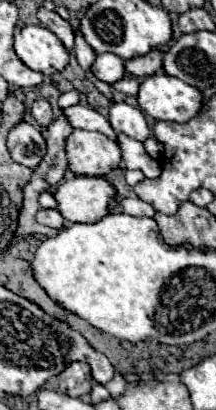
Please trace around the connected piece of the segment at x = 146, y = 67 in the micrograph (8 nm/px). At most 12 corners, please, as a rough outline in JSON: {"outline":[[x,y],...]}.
{"outline":[[163,51],[127,59],[127,73],[143,79],[163,69]]}

